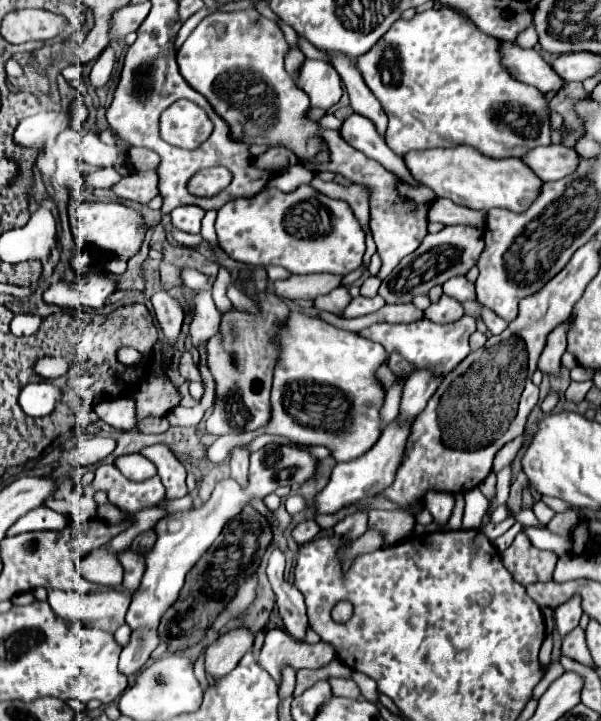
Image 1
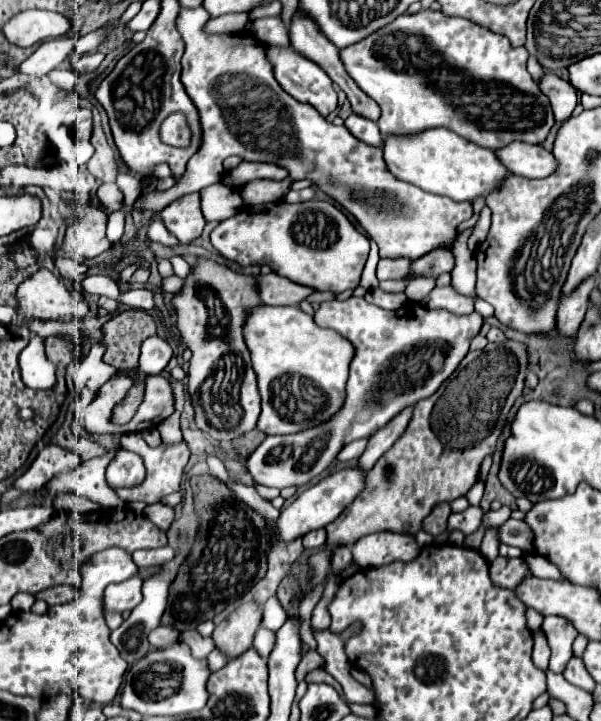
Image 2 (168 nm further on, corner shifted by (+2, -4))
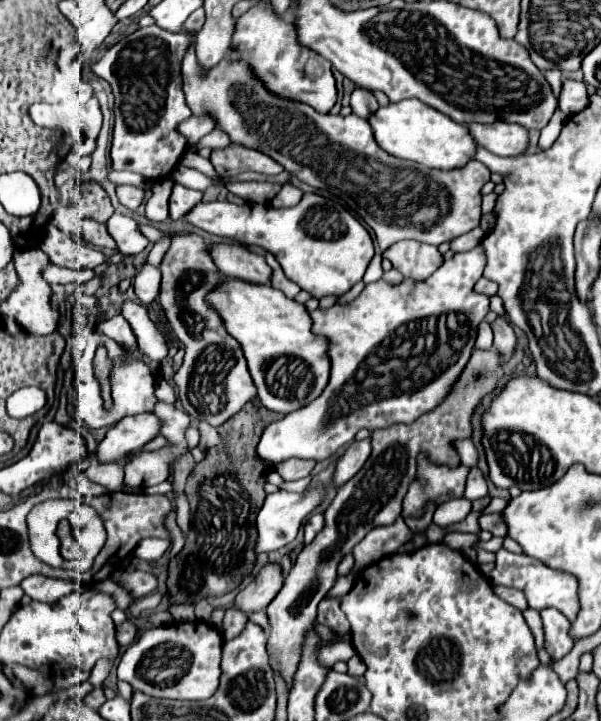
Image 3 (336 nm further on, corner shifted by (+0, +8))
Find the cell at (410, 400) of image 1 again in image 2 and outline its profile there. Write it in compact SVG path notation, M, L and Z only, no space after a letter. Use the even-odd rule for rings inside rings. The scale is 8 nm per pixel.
M413 406L401 410L387 426L379 428L379 430L371 436L371 440L369 440L369 444L367 444L367 450L365 450L363 456L359 458L359 466L361 466L363 470L371 470L373 464L379 460L379 456L383 456L383 452L389 450L389 448L401 438L401 432L405 432L405 428L409 426L411 416L413 416Z

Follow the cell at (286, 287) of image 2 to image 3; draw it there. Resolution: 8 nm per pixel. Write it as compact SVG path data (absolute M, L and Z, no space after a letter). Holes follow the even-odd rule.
M209 244L209 254L217 270L231 278L241 278L257 284L269 284L271 268L267 266L265 258L249 252L247 246L241 244Z

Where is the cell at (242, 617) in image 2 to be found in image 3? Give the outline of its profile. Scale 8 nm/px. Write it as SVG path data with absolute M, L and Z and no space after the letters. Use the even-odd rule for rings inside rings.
M265 564L259 570L259 574L251 580L251 584L237 594L233 606L247 614L253 610L263 610L283 588L283 582L285 582L283 568L279 564Z

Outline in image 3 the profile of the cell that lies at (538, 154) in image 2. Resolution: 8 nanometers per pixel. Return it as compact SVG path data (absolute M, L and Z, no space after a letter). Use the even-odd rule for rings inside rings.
M471 122L469 134L485 150L499 156L519 156L527 150L527 130L519 124L493 122L493 124L475 124Z

